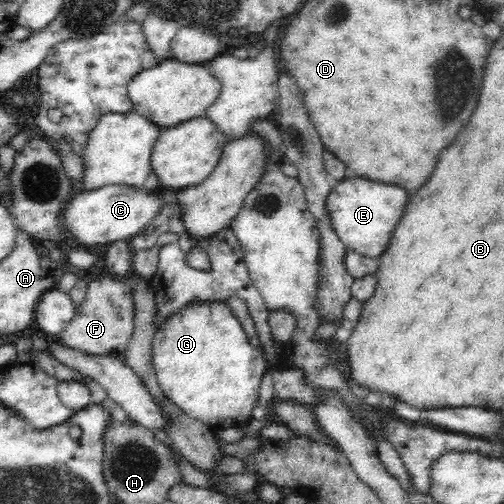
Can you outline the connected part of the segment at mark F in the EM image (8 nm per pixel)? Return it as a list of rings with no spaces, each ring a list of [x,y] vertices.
[[[110,274],[90,280],[86,290],[86,296],[77,308],[73,320],[58,336],[58,341],[68,348],[86,354],[121,358],[134,332],[135,308],[132,285],[127,280]]]

